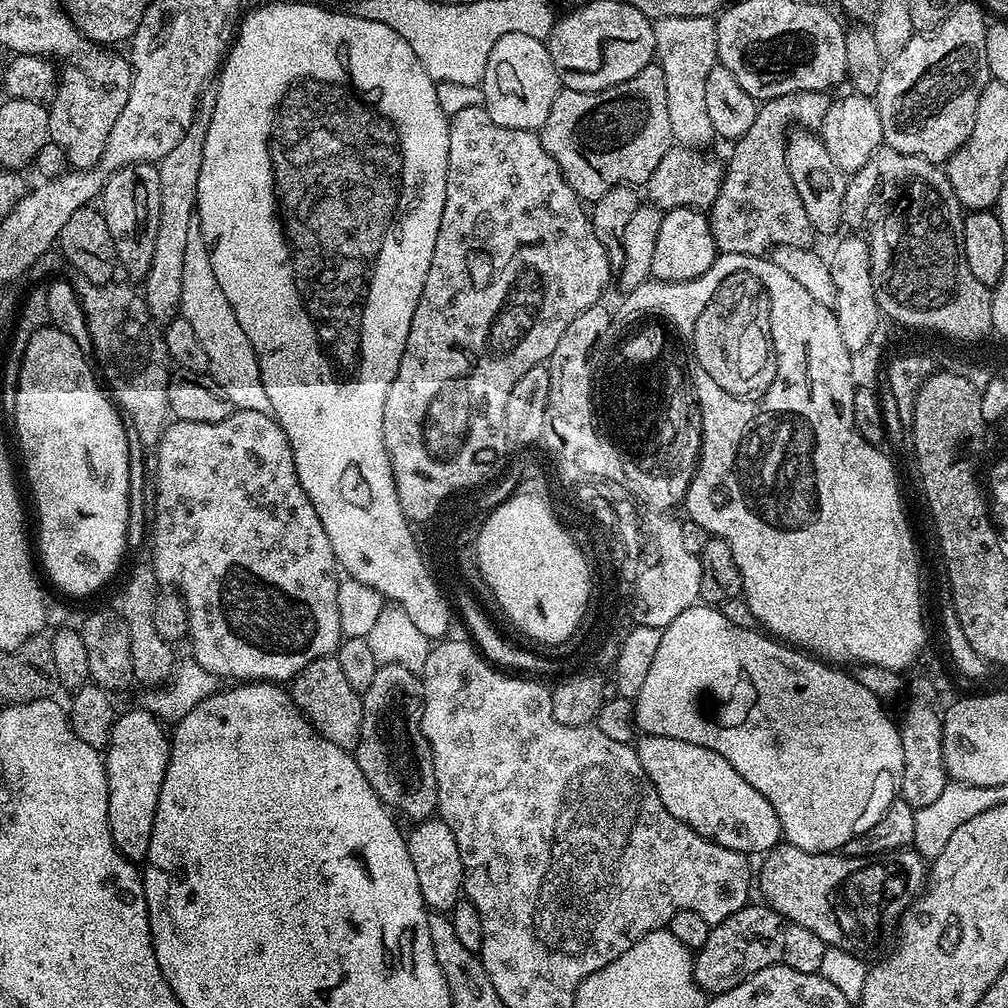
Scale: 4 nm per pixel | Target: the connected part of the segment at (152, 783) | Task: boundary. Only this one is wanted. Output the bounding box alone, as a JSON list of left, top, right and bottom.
[103,706,170,862]

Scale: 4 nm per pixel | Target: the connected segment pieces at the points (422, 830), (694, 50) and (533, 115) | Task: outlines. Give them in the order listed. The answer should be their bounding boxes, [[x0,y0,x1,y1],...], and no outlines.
[[407,818,464,914],[653,16,718,149],[482,33,560,130]]

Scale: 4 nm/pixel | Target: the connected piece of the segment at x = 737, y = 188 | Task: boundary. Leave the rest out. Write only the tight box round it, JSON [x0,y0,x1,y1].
[706,92,829,256]

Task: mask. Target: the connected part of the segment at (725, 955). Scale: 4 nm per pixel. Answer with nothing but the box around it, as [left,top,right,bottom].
[692,902,825,994]

